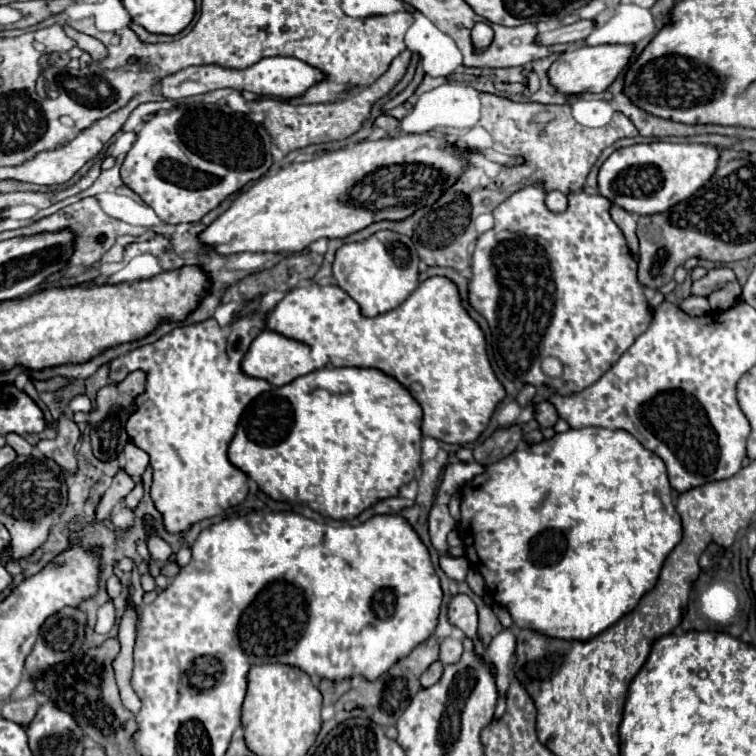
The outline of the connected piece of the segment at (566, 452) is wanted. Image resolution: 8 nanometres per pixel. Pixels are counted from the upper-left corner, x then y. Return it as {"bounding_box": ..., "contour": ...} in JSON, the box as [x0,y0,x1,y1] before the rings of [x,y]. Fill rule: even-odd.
{"bounding_box":[458,426,682,638],"contour":[[[594,426],[556,434],[548,442],[532,444],[526,450],[516,450],[516,454],[510,454],[508,458],[486,466],[484,474],[464,484],[460,510],[462,518],[458,522],[458,534],[464,542],[464,556],[468,558],[470,568],[482,574],[492,600],[510,612],[514,626],[538,630],[540,634],[554,638],[592,638],[604,632],[608,626],[616,624],[624,614],[632,612],[638,600],[654,588],[666,556],[682,538],[682,522],[672,502],[672,488],[668,484],[668,474],[662,458],[646,450],[640,442],[636,442],[636,438],[632,438],[632,434],[624,430],[606,430]]]}

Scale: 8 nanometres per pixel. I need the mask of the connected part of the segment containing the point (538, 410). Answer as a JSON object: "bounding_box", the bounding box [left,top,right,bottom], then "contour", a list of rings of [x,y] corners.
{"bounding_box":[534,400,558,428],"contour":[[[544,400],[544,402],[536,404],[534,418],[540,424],[540,428],[552,428],[556,424],[556,420],[558,420],[558,414],[556,414],[556,408],[550,402]]]}

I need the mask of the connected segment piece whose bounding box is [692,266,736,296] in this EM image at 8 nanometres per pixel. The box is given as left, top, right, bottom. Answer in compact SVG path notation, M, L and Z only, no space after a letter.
M720 266L720 268L712 268L704 278L696 280L692 284L692 294L700 294L700 296L710 296L712 292L724 288L728 282L736 280L736 274L734 270L726 268L726 266Z

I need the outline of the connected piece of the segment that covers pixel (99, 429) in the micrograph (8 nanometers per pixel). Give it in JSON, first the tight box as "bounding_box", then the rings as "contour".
{"bounding_box":[90,370,146,462],"contour":[[[140,370],[128,374],[122,382],[112,382],[112,384],[100,388],[100,392],[96,396],[96,408],[90,412],[90,426],[92,426],[90,440],[92,440],[92,452],[98,460],[102,460],[102,462],[116,460],[120,456],[120,452],[124,450],[124,446],[128,444],[124,424],[126,424],[128,416],[132,412],[136,412],[136,398],[140,394],[144,394],[144,390],[146,390],[146,376]]]}

